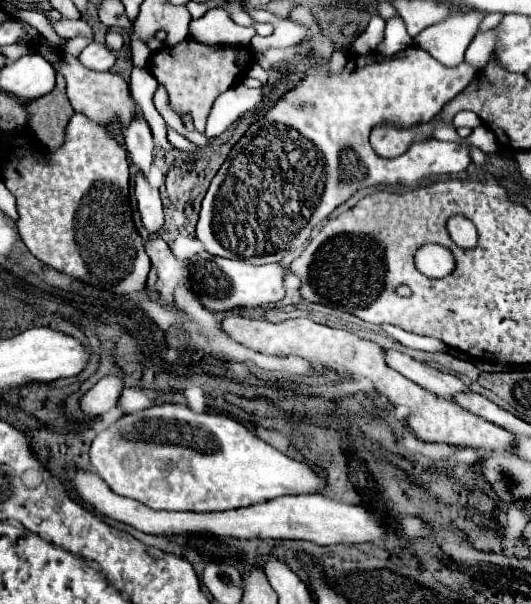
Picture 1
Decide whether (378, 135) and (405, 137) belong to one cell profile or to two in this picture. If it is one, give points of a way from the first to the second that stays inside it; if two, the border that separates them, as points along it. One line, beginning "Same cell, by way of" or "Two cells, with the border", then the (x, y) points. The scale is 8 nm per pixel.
Same cell, by way of (381, 131)

